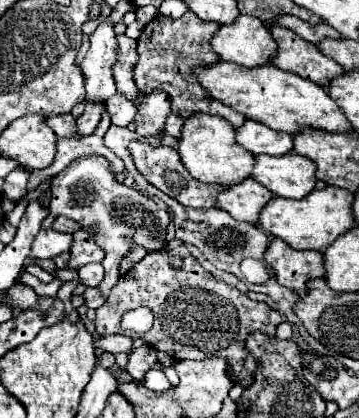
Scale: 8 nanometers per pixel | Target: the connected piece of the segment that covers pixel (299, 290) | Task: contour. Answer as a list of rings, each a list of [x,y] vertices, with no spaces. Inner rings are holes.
[[[273,239],[265,251],[265,263],[275,269],[275,277],[283,287],[303,297],[309,279],[325,277],[325,257],[321,251],[297,251],[281,239]]]

